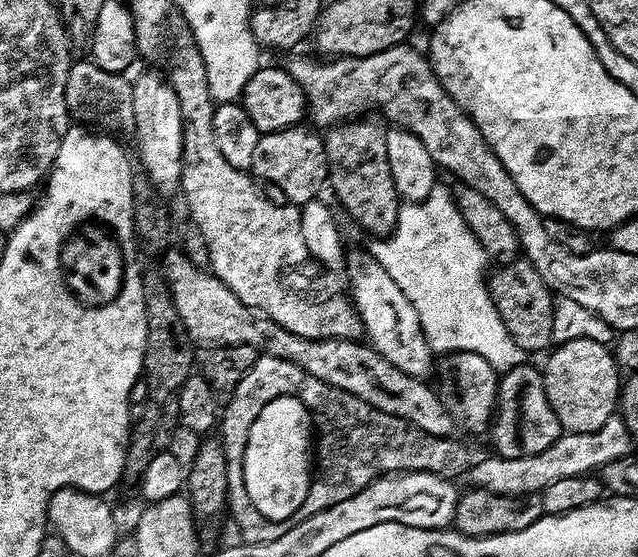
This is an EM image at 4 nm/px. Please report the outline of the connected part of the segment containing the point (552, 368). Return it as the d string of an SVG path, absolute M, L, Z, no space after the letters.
M569 339L564 345L556 344L546 357L547 362L541 365L545 395L564 431L597 431L597 427L605 424L605 419L616 416L621 392L621 366L608 346L593 343L593 339Z

